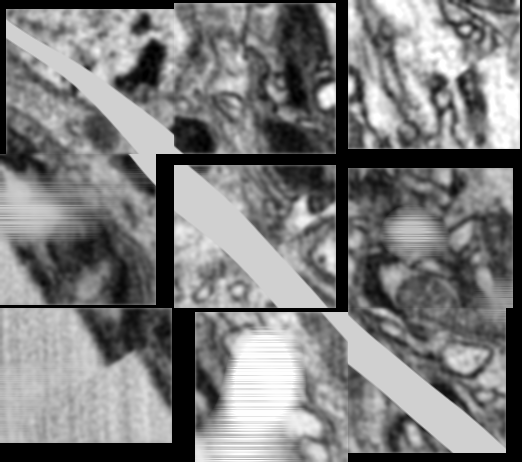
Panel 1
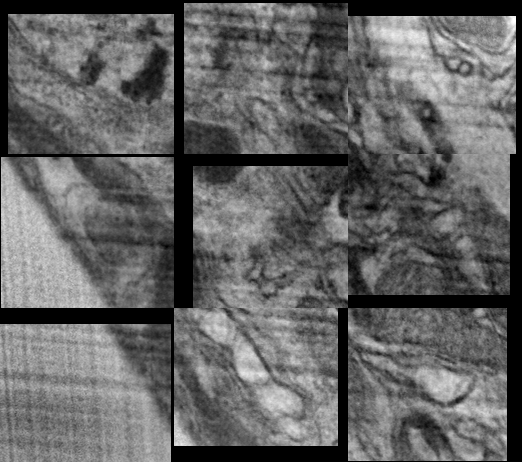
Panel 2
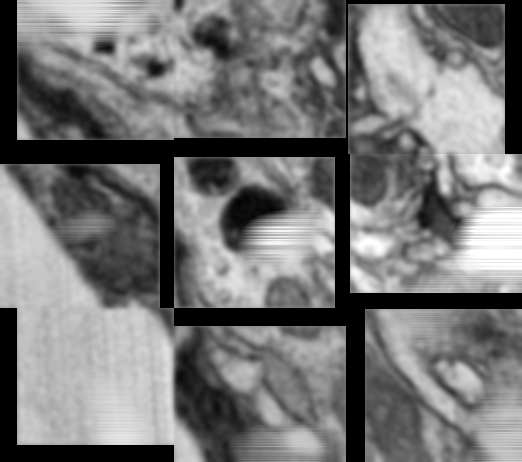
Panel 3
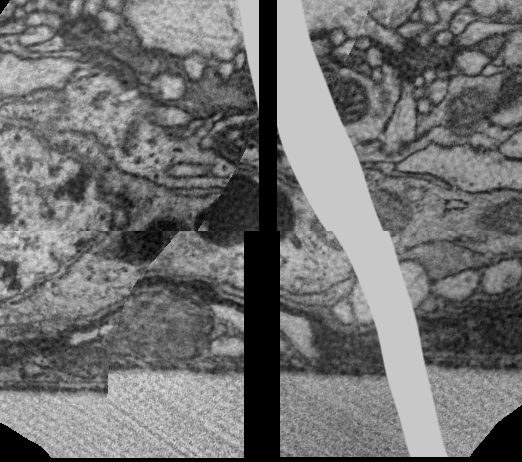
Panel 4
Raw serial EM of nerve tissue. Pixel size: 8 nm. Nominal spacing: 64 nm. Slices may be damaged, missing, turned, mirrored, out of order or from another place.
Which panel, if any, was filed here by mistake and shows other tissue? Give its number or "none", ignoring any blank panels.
none

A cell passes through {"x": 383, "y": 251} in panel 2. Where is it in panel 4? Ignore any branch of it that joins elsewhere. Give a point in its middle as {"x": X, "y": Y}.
{"x": 435, "y": 92}

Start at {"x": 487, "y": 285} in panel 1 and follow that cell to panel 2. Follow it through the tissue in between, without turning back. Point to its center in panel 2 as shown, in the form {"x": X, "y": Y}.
{"x": 469, "y": 266}

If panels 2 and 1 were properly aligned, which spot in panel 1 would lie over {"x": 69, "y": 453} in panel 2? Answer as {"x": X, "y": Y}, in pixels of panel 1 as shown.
{"x": 65, "y": 428}

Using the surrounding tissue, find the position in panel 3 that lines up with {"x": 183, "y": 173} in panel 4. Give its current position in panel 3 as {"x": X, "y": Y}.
{"x": 289, "y": 127}

